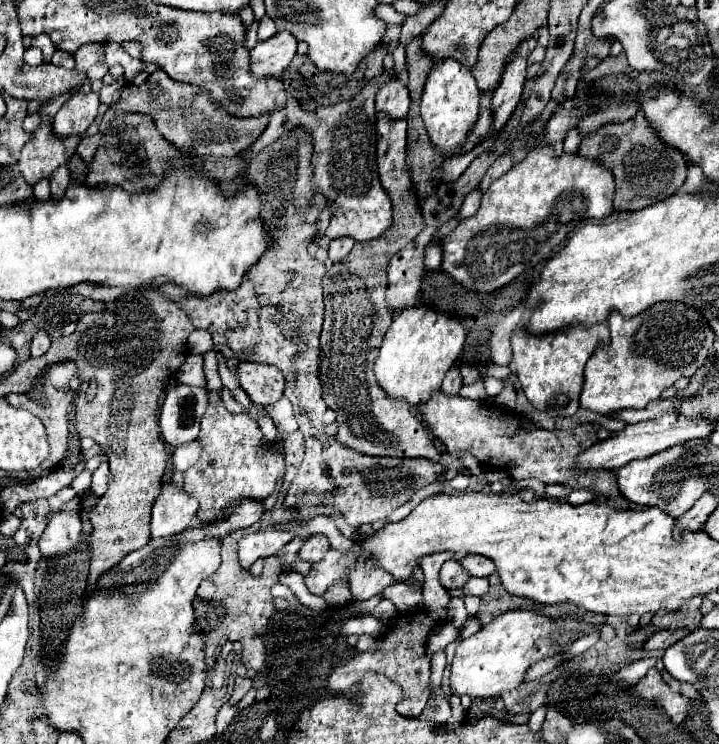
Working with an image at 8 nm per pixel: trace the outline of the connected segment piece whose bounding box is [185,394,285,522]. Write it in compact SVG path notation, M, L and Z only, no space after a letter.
M209 394L209 408L201 420L201 432L199 432L199 444L203 448L201 458L195 466L191 466L185 472L185 492L199 502L197 520L211 522L217 520L221 514L229 510L229 506L235 500L265 500L275 492L275 484L285 474L285 462L283 458L273 450L273 446L263 438L257 422L249 414L231 414L223 402L221 396Z

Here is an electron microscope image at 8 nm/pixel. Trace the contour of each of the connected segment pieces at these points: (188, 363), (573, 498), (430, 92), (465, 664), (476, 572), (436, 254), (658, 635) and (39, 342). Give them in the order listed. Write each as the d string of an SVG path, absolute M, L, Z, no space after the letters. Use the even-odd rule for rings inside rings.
M189 354L177 371L177 380L187 385L206 387L207 380L203 371L203 363L201 355Z
M573 490L573 492L569 494L567 502L573 504L573 506L577 506L577 504L581 504L581 502L591 502L593 498L595 498L595 494L589 494L589 490Z
M455 58L435 60L435 66L429 70L423 96L421 96L421 116L427 126L427 132L433 144L447 156L459 150L465 142L467 132L477 120L479 114L479 88L469 68L465 68Z
M527 610L501 614L497 620L483 626L469 638L457 642L455 658L449 666L449 688L457 696L487 698L499 696L505 690L517 688L523 682L525 670L541 658L557 654L575 640L581 622L573 618L547 618ZM563 630L563 632L561 632Z
M465 556L461 564L471 576L489 576L495 572L495 564L485 556Z
M431 242L425 252L425 268L437 270L441 266L441 246L437 242Z
M677 628L677 630L659 630L655 632L647 642L645 642L645 648L647 650L653 650L653 648L669 648L671 644L675 644L677 640L681 640L683 636L687 636L689 630L687 628Z
M39 330L39 332L35 334L33 342L31 342L31 356L41 356L41 354L45 354L45 352L49 350L49 344L51 344L49 336L47 336L43 330Z

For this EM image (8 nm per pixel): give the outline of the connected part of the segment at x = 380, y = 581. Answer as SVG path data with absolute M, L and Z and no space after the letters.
M359 560L359 568L351 574L349 584L351 584L353 598L369 600L369 598L377 596L383 588L391 586L393 578L383 568L377 568L377 566L371 566L371 564L363 566L363 560Z

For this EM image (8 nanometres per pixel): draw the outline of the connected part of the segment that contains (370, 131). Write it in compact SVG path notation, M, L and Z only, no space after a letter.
M383 72L381 76L369 80L353 100L339 102L319 112L301 112L301 106L295 98L287 98L285 106L271 114L269 126L251 146L251 152L263 150L267 144L277 140L287 128L303 124L313 132L315 154L313 154L313 182L315 190L323 192L327 200L335 204L335 216L325 230L329 240L335 238L353 238L357 242L375 240L385 234L393 224L391 200L385 188L379 182L377 162L375 162L375 92L393 72Z

